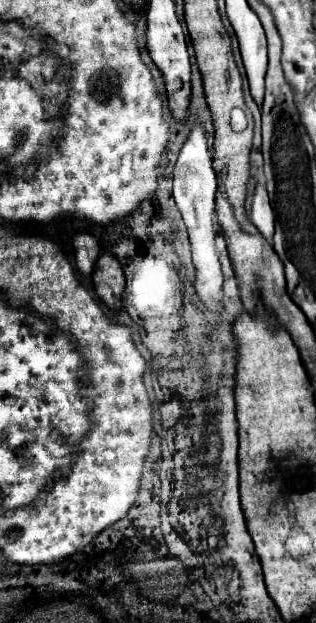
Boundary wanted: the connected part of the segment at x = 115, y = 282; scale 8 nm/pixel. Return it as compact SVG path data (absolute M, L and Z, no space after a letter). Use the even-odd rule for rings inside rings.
M109 252L99 254L91 278L93 278L99 298L111 308L121 308L125 276L123 276L123 270L113 254L109 254Z

